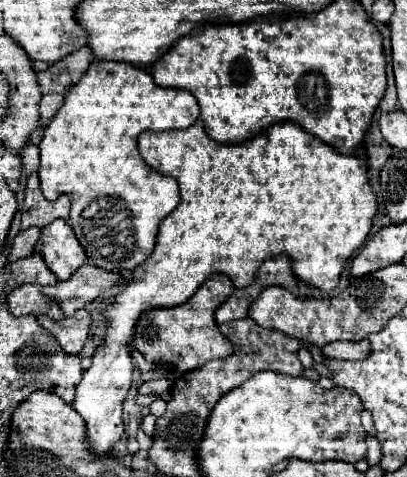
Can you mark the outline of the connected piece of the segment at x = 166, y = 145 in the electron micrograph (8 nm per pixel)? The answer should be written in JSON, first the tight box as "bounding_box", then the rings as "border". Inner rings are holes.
{"bounding_box":[72,121,378,457],"border":[[[294,121],[274,123],[256,137],[236,145],[210,139],[202,123],[194,123],[182,131],[144,131],[138,137],[138,147],[152,169],[162,175],[174,175],[180,185],[180,203],[174,213],[162,221],[152,257],[134,269],[134,281],[126,283],[124,289],[110,297],[112,305],[106,309],[106,317],[110,319],[104,337],[106,345],[94,353],[90,369],[84,371],[82,381],[76,385],[72,405],[86,423],[86,445],[88,453],[94,457],[110,455],[114,443],[120,441],[124,433],[122,401],[134,375],[126,343],[132,341],[132,331],[142,311],[188,301],[212,273],[226,273],[234,287],[246,287],[254,283],[262,261],[276,255],[288,255],[294,273],[302,281],[330,291],[338,285],[344,263],[366,241],[378,211],[378,199],[372,191],[366,165],[354,155],[342,155],[334,147],[324,145],[324,141],[306,133]]]}

